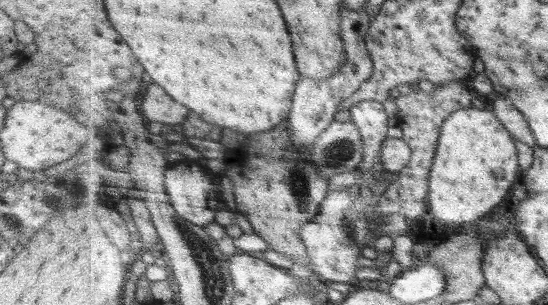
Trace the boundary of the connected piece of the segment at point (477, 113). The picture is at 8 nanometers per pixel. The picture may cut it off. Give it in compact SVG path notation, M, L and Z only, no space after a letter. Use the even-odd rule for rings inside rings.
M487 106L483 109L469 107L452 114L443 125L443 134L436 154L436 165L431 173L431 195L428 199L430 210L440 221L454 225L479 222L490 215L510 193L516 181L523 180L520 153L512 132L499 118L497 111Z

